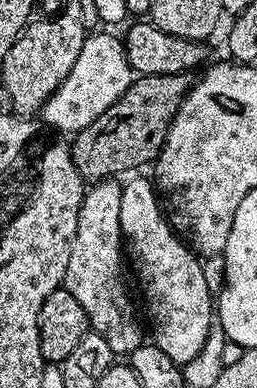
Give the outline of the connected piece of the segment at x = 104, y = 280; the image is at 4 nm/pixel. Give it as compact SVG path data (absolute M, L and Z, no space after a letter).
M102 179L90 184L79 207L79 227L73 240L71 259L67 259L67 271L63 288L75 295L76 301L87 311L89 328L103 335L114 355L128 355L143 344L141 321L133 310L129 289L125 286L127 253L123 248L119 209L121 185L113 179Z

